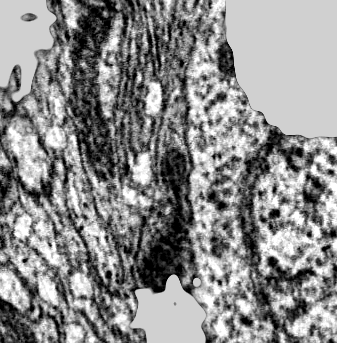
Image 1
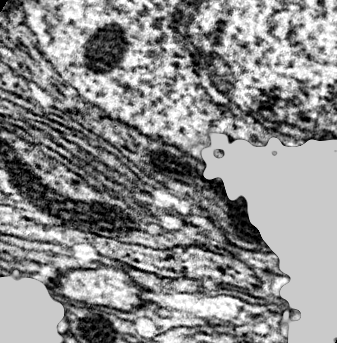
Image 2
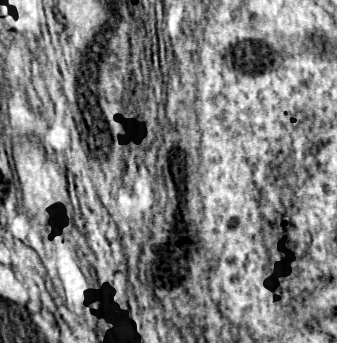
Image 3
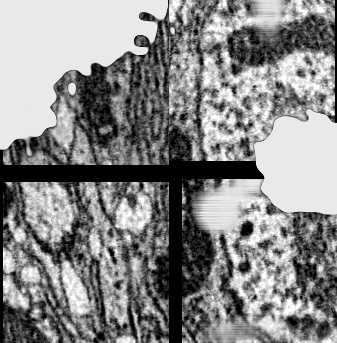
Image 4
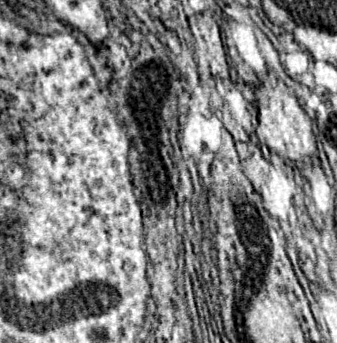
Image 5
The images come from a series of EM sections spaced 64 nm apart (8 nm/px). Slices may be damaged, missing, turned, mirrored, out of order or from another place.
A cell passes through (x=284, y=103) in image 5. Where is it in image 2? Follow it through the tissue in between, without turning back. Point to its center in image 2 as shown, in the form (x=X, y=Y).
(x=113, y=286)

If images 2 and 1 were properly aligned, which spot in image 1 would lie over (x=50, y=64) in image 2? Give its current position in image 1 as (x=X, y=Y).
(x=206, y=16)

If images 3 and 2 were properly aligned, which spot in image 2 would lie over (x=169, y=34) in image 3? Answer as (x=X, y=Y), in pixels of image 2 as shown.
(x=48, y=105)

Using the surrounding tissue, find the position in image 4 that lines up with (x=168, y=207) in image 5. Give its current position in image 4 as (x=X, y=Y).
(x=171, y=125)

